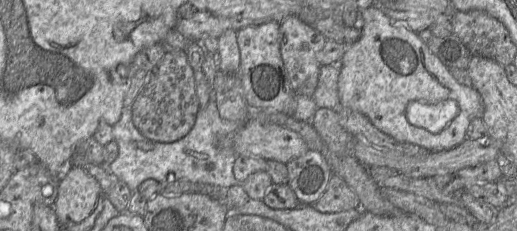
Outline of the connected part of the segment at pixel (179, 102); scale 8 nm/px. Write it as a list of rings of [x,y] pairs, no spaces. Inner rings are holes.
[[[185,51],[166,52],[154,67],[148,84],[132,105],[132,120],[146,138],[162,143],[175,142],[192,129],[200,109],[193,68]]]

